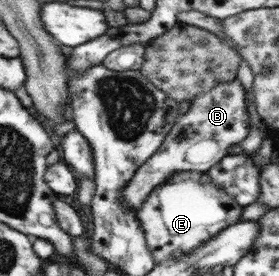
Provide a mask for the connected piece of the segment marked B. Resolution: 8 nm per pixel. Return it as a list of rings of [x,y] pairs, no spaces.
[[[238,79],[220,83],[208,91],[202,91],[192,99],[186,113],[172,125],[166,139],[134,173],[130,183],[126,183],[122,191],[122,202],[136,208],[152,195],[152,191],[168,181],[174,172],[194,171],[207,172],[220,162],[230,151],[230,146],[242,143],[250,132],[250,118],[246,107],[246,92],[244,85]]]

